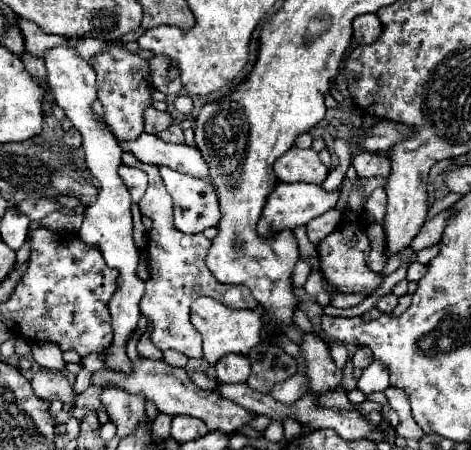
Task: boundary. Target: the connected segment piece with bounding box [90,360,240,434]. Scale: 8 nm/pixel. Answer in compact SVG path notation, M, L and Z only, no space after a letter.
M154 360L136 362L134 374L130 374L128 378L124 378L124 374L112 374L112 370L102 368L92 374L90 382L92 382L92 386L102 386L104 382L116 382L116 386L124 386L124 390L128 390L130 394L134 394L134 392L144 394L146 400L152 400L158 406L158 410L168 416L186 414L186 416L200 418L208 426L208 430L222 430L224 434L234 434L240 430L240 406L220 398L214 390L210 392L210 390L198 388L188 378L184 368L172 368L164 360L162 362L154 362Z

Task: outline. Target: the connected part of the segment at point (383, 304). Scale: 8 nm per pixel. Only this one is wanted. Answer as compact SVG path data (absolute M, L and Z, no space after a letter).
M386 294L386 296L382 296L382 298L378 300L376 308L378 308L382 314L390 314L396 304L398 304L398 298L396 298L394 294Z

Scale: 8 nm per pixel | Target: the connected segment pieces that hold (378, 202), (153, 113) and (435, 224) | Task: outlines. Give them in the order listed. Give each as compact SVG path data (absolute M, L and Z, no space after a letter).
M376 188L376 190L370 194L370 198L368 198L368 202L364 204L364 208L366 208L366 212L370 212L370 214L374 216L374 222L382 224L384 212L386 212L386 192L384 192L384 188Z
M150 106L148 112L144 112L144 122L146 122L146 132L158 134L172 124L172 114L170 112L160 112L160 110Z
M446 208L446 210L438 212L432 220L428 220L428 222L422 226L422 230L416 234L416 238L414 238L412 244L410 244L410 248L414 250L414 254L440 242L442 230L444 230L444 226L446 226L446 222L448 222L450 216L452 216L452 210Z

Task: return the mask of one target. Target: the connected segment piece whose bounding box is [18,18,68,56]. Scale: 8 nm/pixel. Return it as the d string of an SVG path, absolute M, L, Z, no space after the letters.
M18 18L18 26L20 26L22 34L24 34L26 50L32 56L44 56L44 50L48 50L48 46L56 46L56 44L68 40L68 38L60 38L60 36L42 32L42 28L36 22L26 20L26 18Z

